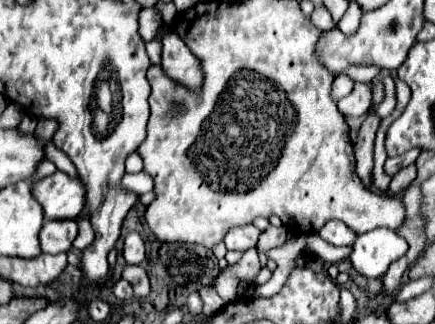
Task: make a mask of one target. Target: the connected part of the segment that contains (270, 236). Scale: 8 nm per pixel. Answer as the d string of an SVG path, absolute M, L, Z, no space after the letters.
M285 225L281 227L267 227L261 237L259 237L259 243L257 243L257 251L269 251L271 247L277 247L281 243L287 241L287 235L289 235L289 229Z

